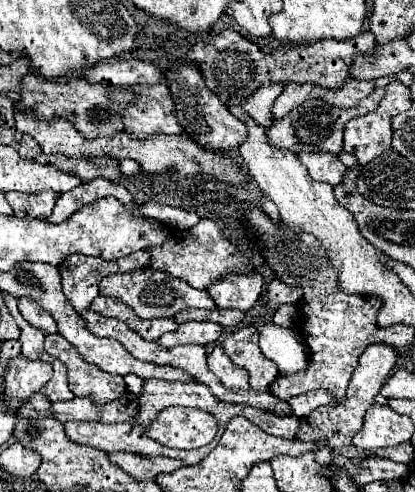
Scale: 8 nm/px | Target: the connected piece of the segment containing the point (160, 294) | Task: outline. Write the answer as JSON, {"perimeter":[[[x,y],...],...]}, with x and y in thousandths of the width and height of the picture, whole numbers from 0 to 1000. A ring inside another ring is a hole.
{"perimeter":[[[333,547],[323,555],[280,555],[265,563],[251,563],[241,575],[241,600],[251,604],[275,604],[323,628],[323,636],[337,648],[381,648],[381,644],[419,644],[429,632],[472,624],[472,628],[516,628],[520,616],[496,591],[467,587],[453,575],[390,555],[390,551],[366,551],[366,547]]]}

